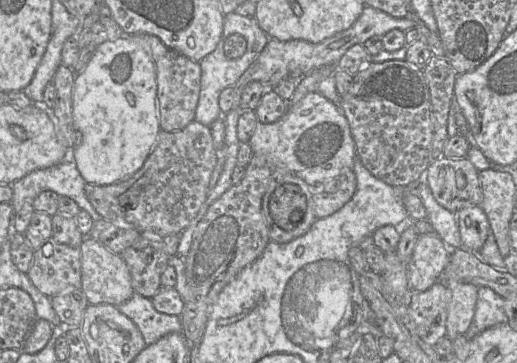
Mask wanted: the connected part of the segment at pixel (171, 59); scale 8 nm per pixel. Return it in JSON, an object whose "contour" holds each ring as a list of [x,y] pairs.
{"contour":[[[135,34],[133,40],[151,57],[156,70],[157,81],[157,117],[161,130],[178,131],[195,118],[200,94],[201,68],[196,62],[170,48],[154,35]]]}

